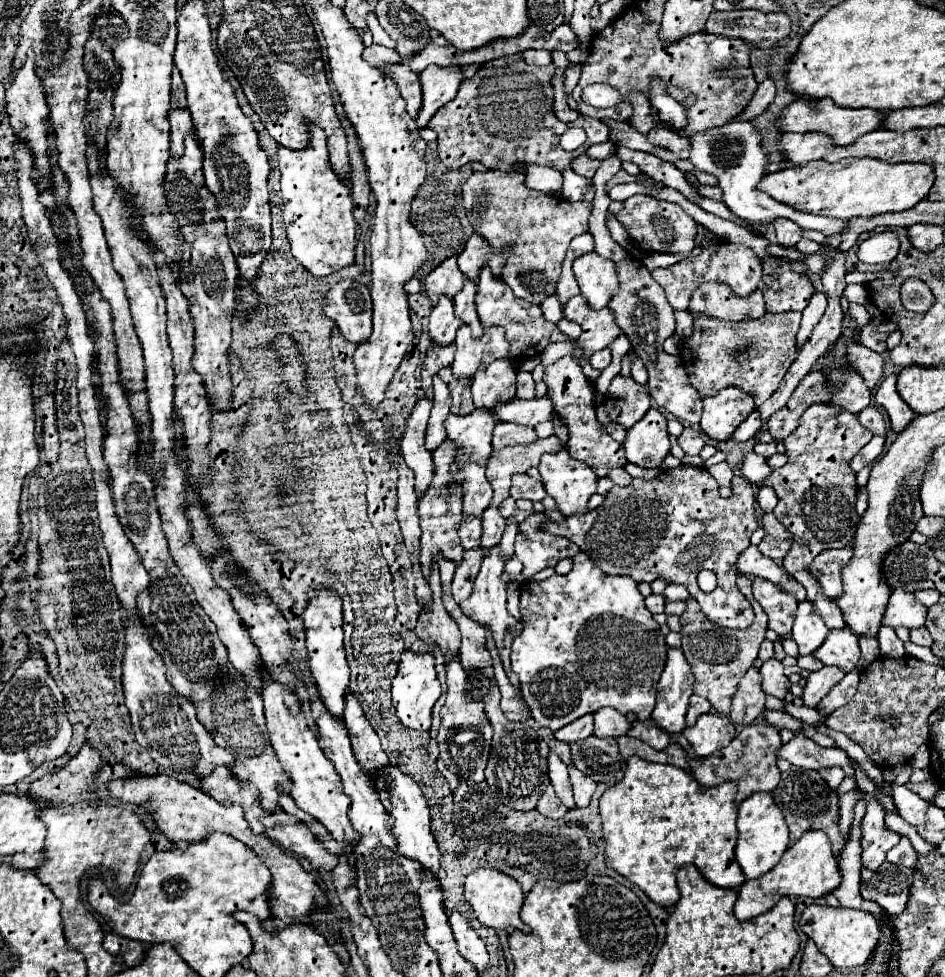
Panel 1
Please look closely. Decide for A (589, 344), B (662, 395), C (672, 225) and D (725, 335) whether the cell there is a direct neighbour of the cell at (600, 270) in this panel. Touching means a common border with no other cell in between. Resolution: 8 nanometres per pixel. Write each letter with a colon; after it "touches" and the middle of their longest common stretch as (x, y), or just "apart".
A: touches (589, 305)
B: touches (616, 272)
C: apart
D: apart

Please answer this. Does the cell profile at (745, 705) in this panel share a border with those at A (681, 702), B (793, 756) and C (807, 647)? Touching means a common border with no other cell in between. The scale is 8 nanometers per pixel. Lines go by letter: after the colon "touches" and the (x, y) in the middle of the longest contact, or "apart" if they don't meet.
A: apart
B: apart
C: apart

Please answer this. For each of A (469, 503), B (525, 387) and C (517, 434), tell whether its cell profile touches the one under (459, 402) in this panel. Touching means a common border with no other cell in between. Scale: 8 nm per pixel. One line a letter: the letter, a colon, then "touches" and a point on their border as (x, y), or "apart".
A: touches (462, 414)
B: apart
C: apart

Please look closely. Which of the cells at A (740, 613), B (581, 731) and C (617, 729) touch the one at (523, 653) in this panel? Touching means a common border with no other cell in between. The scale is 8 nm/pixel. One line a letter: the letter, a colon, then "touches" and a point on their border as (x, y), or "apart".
A: touches (605, 572)
B: touches (573, 721)
C: touches (609, 707)

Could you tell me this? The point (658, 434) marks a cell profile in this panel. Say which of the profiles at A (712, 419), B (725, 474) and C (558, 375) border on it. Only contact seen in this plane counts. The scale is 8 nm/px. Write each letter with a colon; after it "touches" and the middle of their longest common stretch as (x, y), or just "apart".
A: apart
B: apart
C: touches (624, 451)

